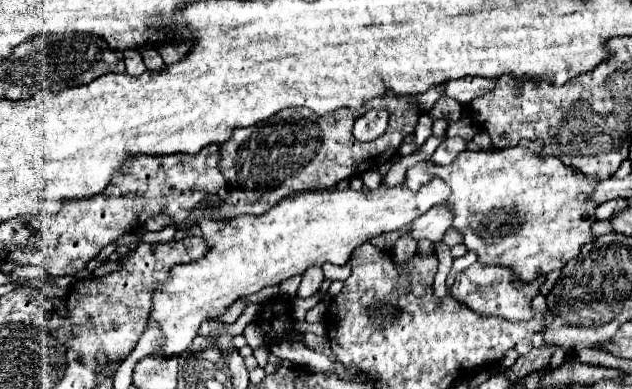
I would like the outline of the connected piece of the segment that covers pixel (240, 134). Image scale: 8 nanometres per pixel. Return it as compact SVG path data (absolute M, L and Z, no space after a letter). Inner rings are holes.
M395 97L395 99L373 99L373 101L367 101L359 111L357 109L337 109L323 117L315 115L313 111L309 111L305 107L295 107L295 109L285 109L257 125L251 125L245 129L233 129L233 137L219 145L221 147L219 169L225 177L233 177L233 181L229 181L227 197L217 199L213 205L215 211L219 213L219 221L231 221L233 217L245 215L245 213L261 215L261 213L269 211L273 205L277 205L287 195L301 193L307 189L329 189L329 187L335 187L343 179L351 179L355 175L361 175L363 171L377 169L379 165L391 161L399 153L399 145L401 145L403 137L413 133L419 115L421 115L421 111L417 107L409 107L409 99ZM369 109L387 109L389 111L389 127L379 139L361 143L353 137L351 131L353 131L353 123Z

